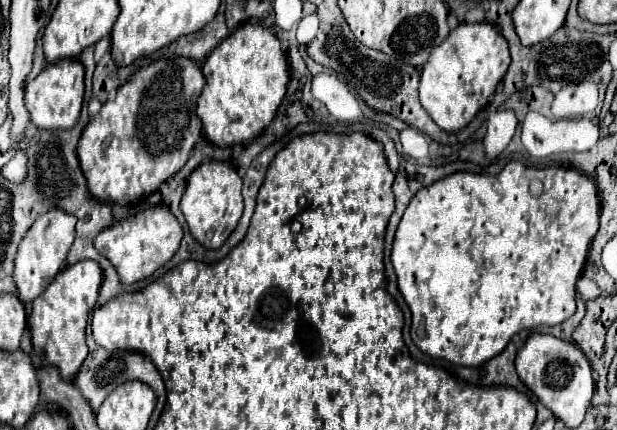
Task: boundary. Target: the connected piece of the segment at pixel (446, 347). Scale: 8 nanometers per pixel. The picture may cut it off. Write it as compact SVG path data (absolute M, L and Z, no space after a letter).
M508 163L500 175L476 175L476 173L454 173L438 183L432 183L430 187L424 187L416 193L416 197L410 201L408 209L404 211L404 217L396 229L394 247L392 247L392 265L398 277L398 289L404 295L410 311L412 311L412 341L428 355L446 359L456 365L464 367L478 367L486 363L488 359L496 357L522 329L538 329L540 325L558 325L574 315L574 289L578 281L578 273L582 273L590 241L598 231L598 213L600 213L600 201L598 201L598 189L592 177L586 177L578 173L576 169L564 169L564 167L548 167L548 169L536 169L526 167L522 163Z

